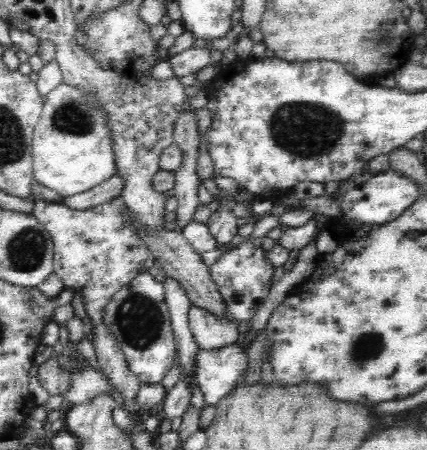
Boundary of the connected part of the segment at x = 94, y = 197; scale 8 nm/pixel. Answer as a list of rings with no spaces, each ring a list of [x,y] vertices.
[[[115,173],[107,181],[93,186],[93,189],[88,189],[85,193],[64,197],[61,203],[71,209],[85,211],[115,199],[117,195],[121,195],[123,187],[125,187],[125,178]]]

